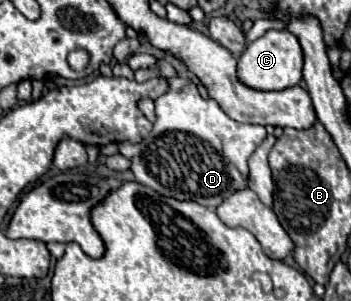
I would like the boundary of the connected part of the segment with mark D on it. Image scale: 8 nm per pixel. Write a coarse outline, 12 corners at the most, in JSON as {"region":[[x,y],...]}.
{"region":[[187,78],[121,142],[135,180],[217,208],[247,186],[267,130]]}

